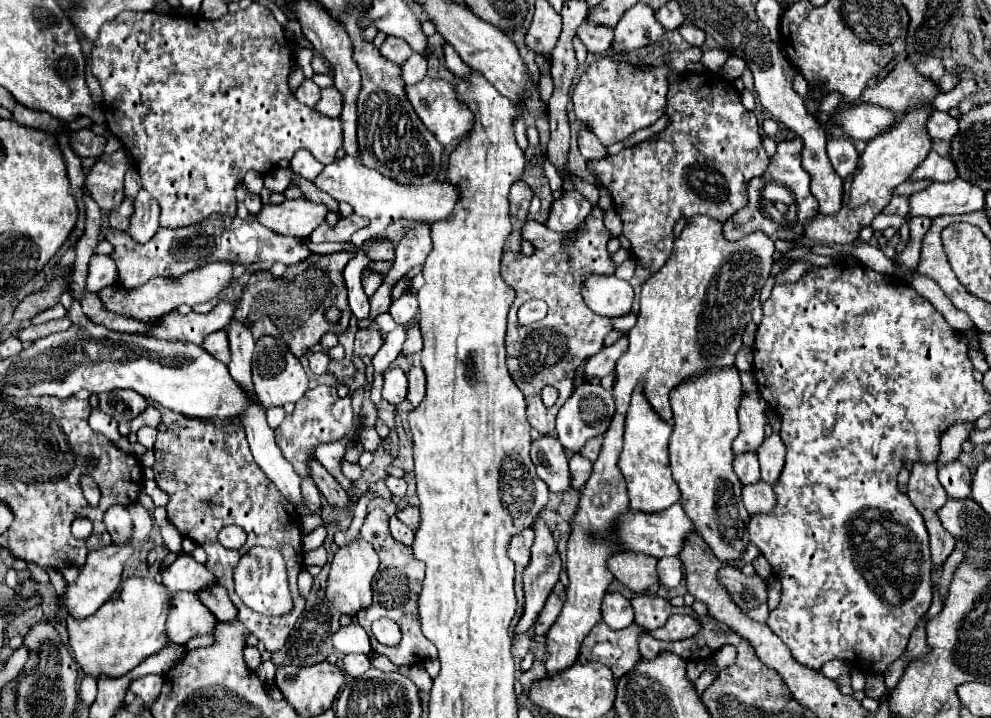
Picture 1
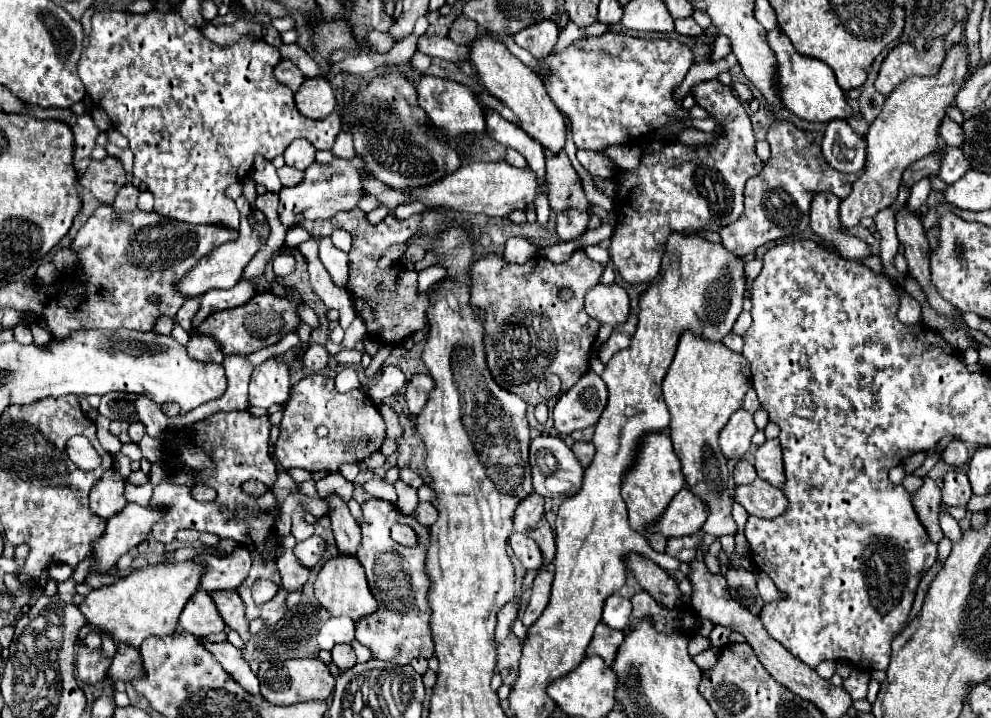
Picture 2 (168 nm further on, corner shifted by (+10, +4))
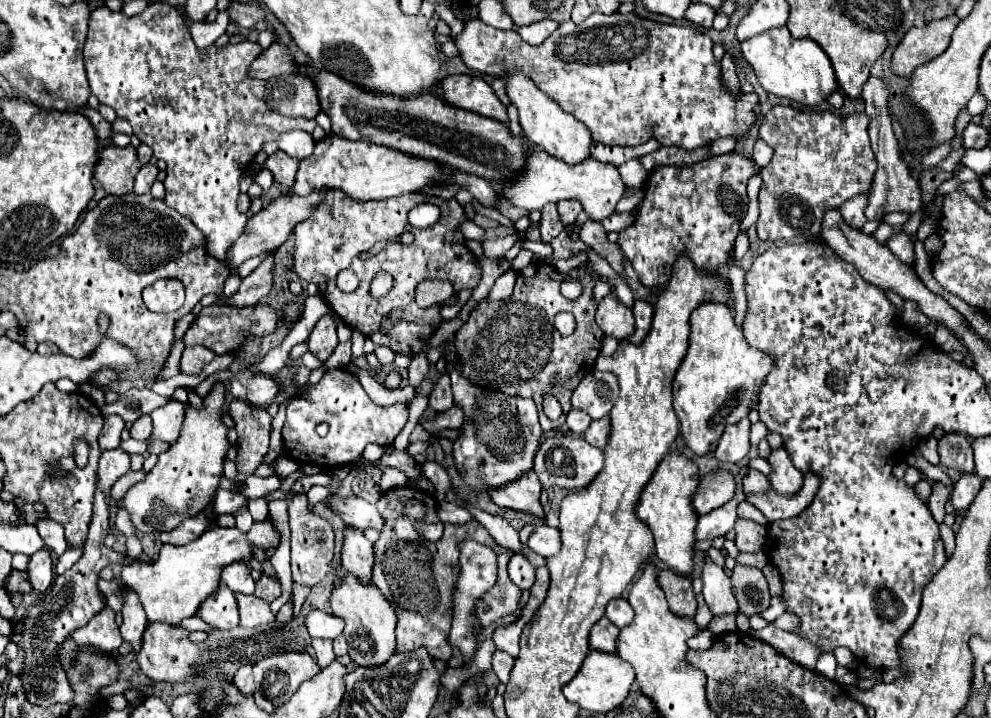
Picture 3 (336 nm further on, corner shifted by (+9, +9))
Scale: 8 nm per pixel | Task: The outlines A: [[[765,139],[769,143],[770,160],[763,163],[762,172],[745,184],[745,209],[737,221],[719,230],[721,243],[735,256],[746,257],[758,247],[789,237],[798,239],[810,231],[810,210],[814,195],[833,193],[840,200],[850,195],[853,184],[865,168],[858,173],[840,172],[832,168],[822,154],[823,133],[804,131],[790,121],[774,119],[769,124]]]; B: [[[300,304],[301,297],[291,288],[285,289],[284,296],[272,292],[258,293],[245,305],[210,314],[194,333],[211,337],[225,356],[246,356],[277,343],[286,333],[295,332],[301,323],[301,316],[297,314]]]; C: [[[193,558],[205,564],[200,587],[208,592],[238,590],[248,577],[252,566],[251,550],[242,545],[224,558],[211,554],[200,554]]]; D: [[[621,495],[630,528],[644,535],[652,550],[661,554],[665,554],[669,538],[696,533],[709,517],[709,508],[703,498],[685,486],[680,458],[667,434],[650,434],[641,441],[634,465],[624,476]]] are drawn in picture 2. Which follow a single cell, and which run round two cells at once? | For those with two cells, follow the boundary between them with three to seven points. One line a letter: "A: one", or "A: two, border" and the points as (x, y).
A: one
B: one
C: one
D: two, border (685, 486), (671, 499), (661, 516), (648, 529), (669, 537)

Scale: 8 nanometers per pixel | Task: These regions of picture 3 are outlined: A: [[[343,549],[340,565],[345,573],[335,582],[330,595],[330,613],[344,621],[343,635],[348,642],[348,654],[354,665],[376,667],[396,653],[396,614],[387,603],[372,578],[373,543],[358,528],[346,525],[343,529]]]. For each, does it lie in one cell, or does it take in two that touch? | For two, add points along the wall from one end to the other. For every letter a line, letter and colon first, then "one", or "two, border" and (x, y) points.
A: two, border (345, 572), (349, 571), (363, 581), (370, 581)

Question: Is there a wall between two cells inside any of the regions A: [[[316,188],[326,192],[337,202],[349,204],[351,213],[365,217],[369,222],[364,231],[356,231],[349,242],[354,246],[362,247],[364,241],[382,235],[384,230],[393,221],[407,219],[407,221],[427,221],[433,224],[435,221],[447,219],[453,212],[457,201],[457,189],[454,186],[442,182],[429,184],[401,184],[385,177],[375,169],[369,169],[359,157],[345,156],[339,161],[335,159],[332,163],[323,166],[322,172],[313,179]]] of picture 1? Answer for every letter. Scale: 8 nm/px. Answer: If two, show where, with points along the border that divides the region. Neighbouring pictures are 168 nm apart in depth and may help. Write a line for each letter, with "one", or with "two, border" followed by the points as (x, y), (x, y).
A: one

